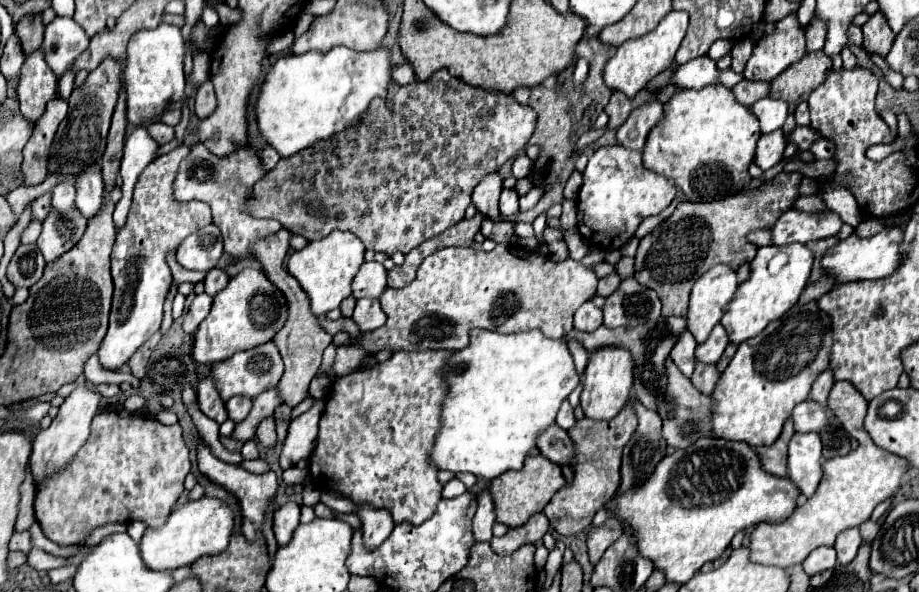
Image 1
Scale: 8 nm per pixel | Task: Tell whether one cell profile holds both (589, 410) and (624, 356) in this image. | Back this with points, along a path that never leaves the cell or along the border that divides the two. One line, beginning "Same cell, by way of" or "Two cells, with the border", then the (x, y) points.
Same cell, by way of (596, 410), (609, 383)

